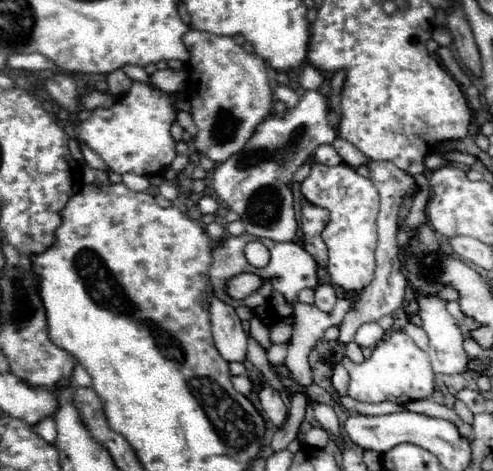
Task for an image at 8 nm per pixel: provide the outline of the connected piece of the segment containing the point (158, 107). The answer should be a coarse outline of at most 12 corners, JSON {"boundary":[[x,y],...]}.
{"boundary":[[143,82],[75,134],[117,174],[175,158],[167,92]]}

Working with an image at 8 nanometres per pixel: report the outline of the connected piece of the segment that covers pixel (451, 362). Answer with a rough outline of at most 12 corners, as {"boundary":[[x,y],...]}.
{"boundary":[[437,296],[417,298],[435,374],[467,368],[463,334]]}

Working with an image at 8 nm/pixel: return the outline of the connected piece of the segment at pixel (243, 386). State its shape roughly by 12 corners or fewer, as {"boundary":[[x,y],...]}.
{"boundary":[[247,374],[231,376],[235,390],[251,394],[255,384]]}

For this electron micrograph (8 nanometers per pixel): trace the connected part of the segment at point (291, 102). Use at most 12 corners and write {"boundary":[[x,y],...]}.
{"boundary":[[279,86],[275,98],[287,108],[299,102],[299,94],[289,86]]}

